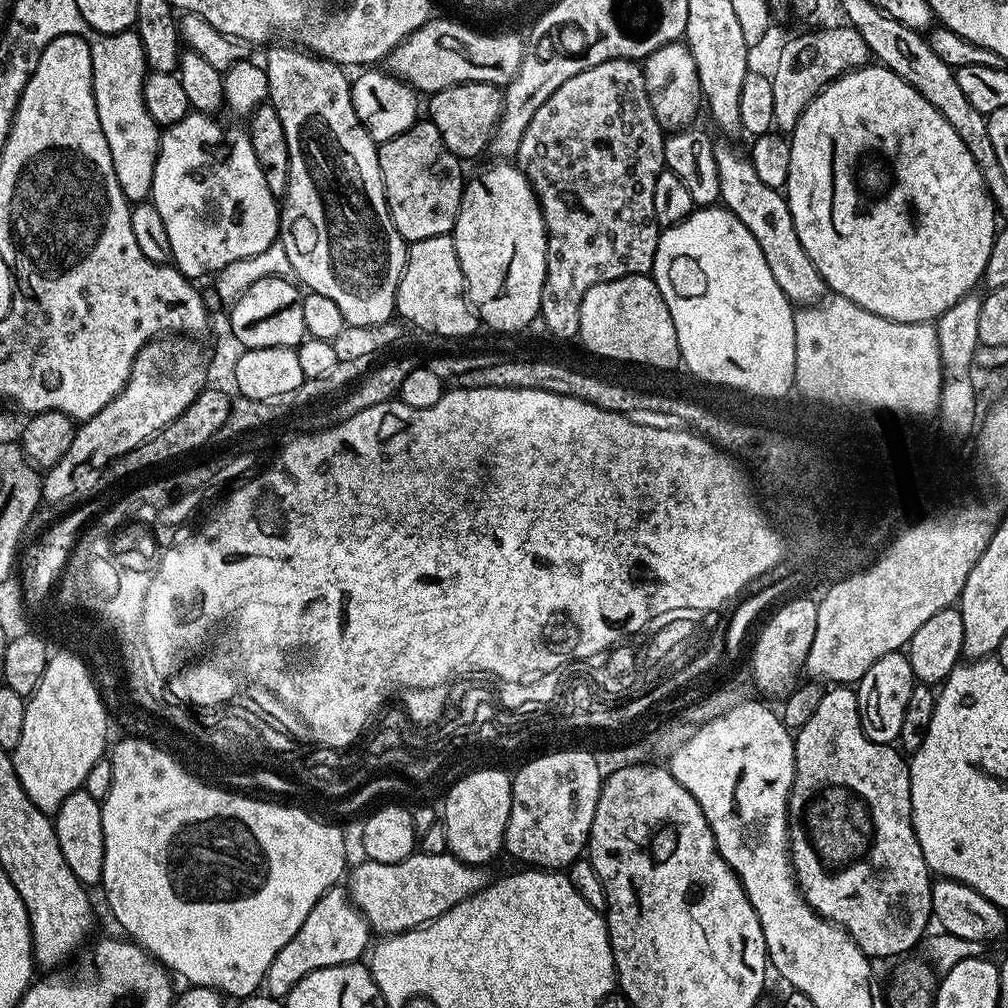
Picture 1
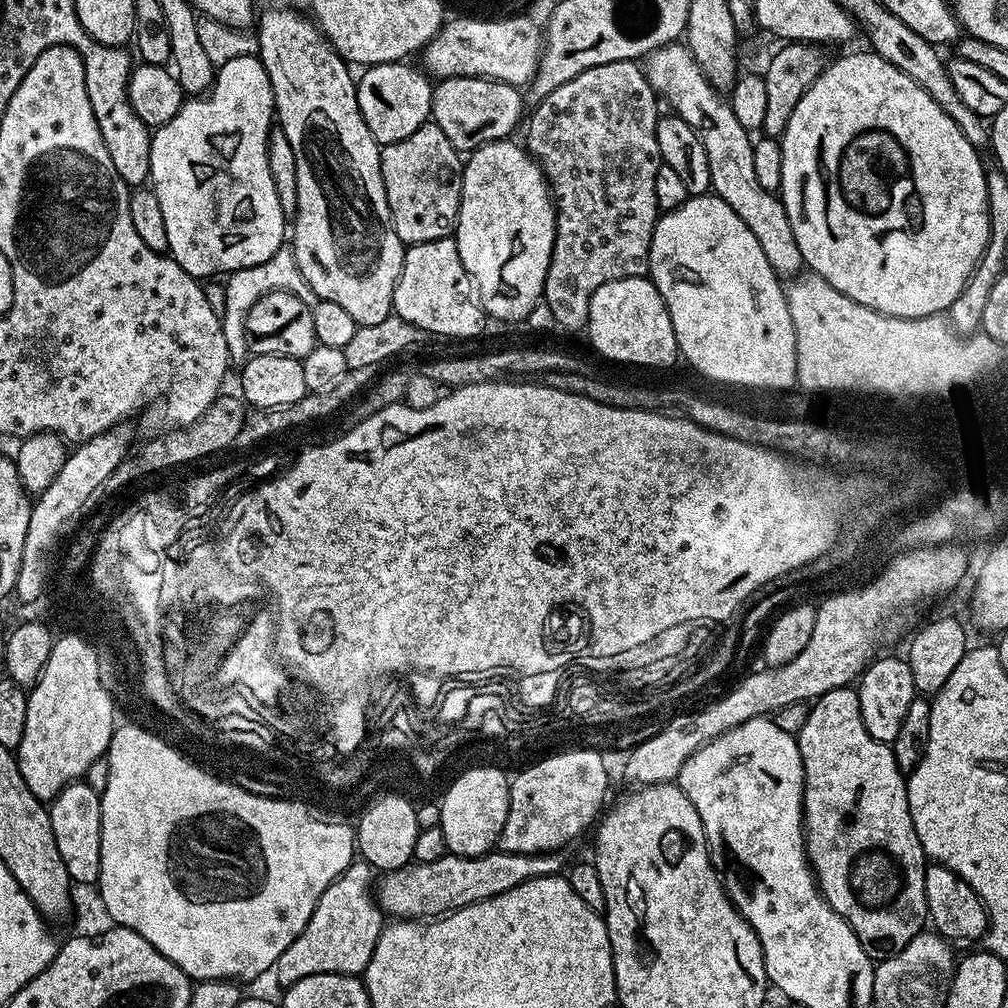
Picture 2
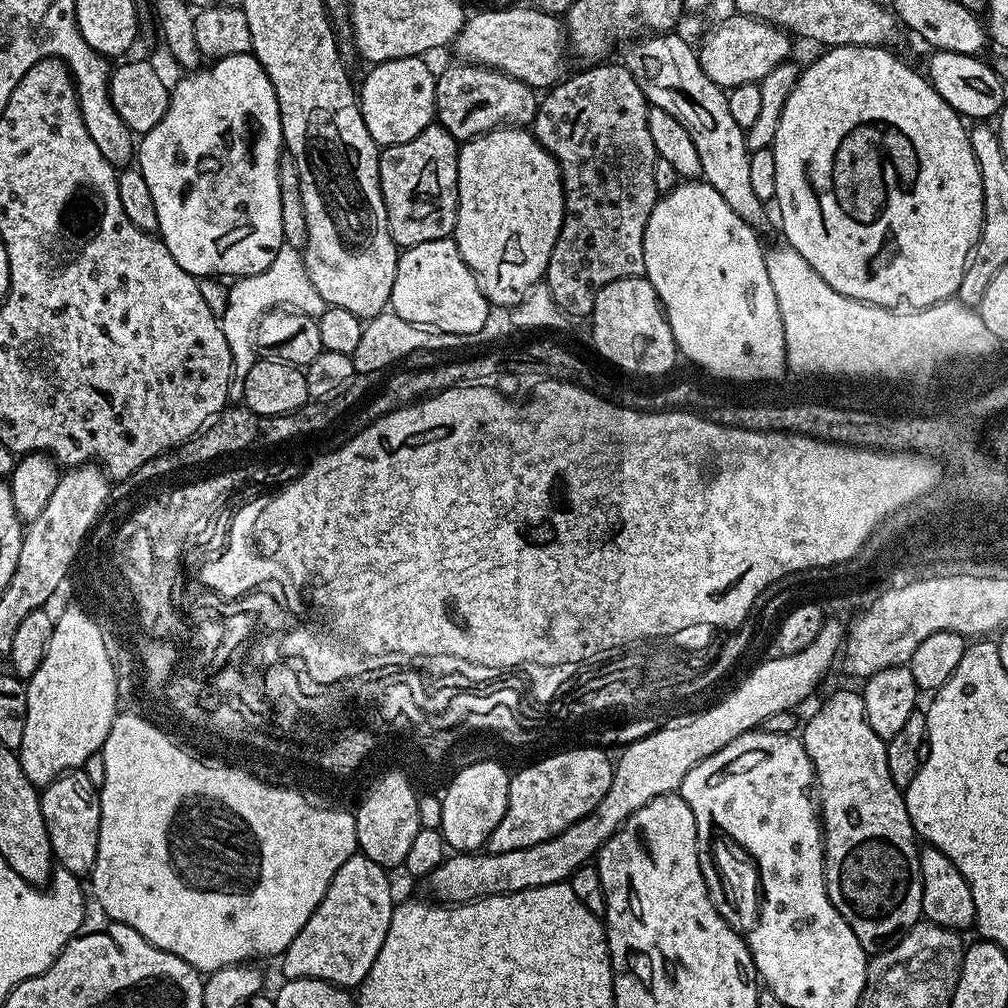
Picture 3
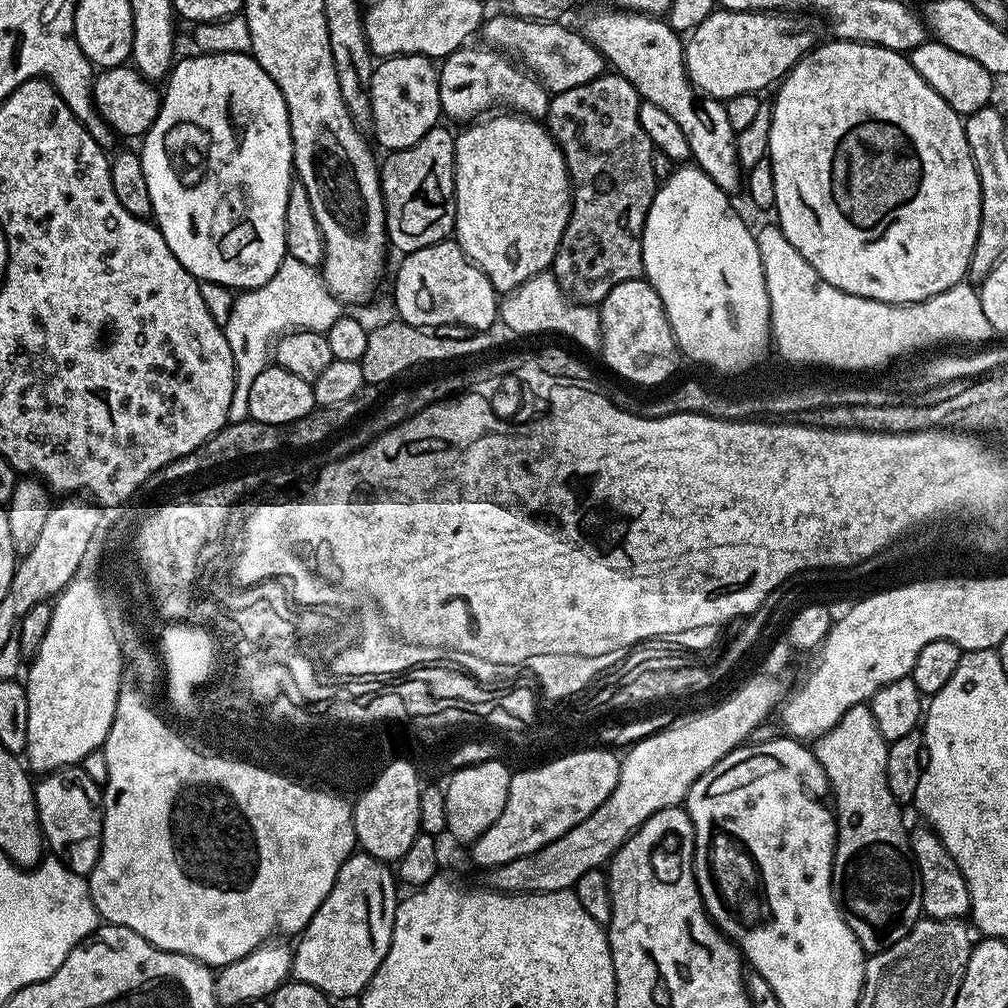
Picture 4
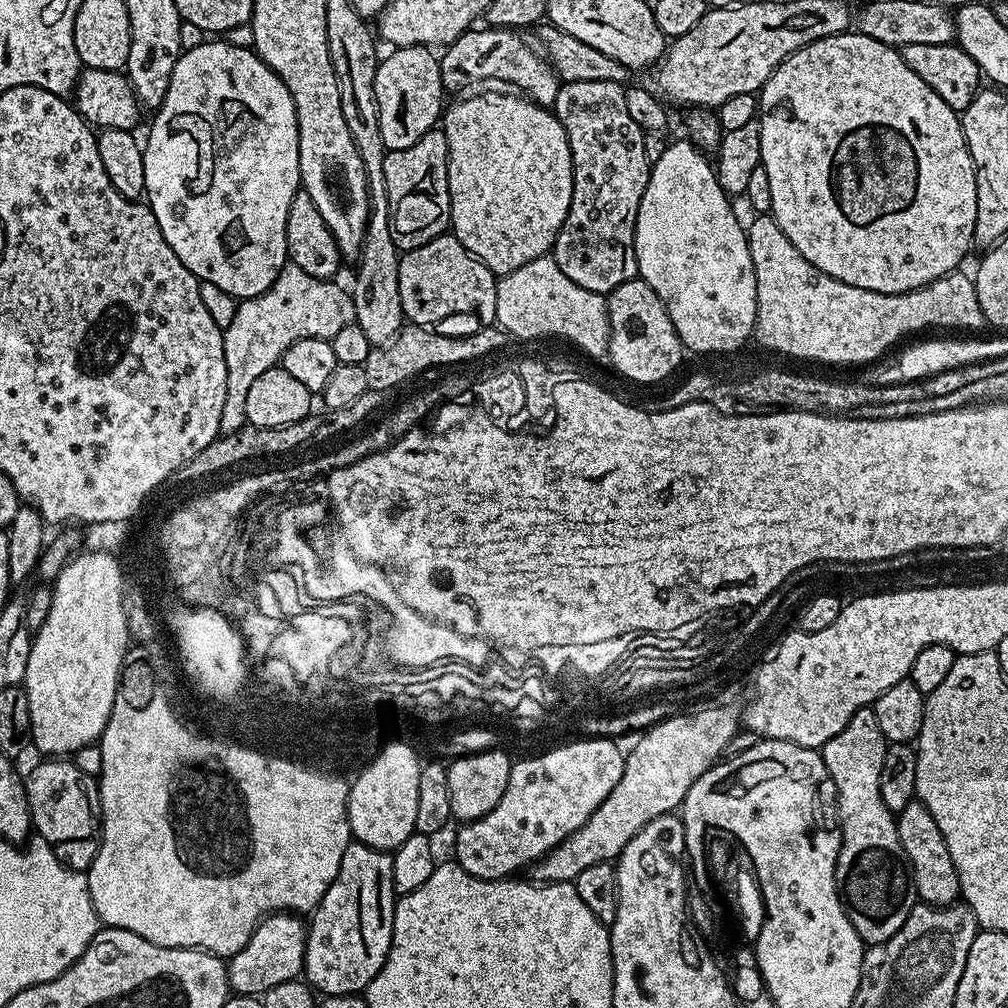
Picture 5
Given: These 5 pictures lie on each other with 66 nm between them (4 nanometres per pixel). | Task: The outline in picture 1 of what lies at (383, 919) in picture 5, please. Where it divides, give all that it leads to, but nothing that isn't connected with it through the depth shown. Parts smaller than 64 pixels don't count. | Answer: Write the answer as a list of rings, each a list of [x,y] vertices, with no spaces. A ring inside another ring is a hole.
[[[343,887],[332,888],[325,896],[318,898],[310,914],[306,914],[306,922],[302,922],[298,934],[294,934],[294,938],[290,938],[290,942],[278,950],[274,962],[270,962],[270,970],[266,970],[263,983],[267,995],[287,997],[294,986],[298,986],[306,974],[314,974],[314,970],[357,963],[363,957],[360,955],[369,951],[368,936],[368,921],[357,910],[351,896]]]

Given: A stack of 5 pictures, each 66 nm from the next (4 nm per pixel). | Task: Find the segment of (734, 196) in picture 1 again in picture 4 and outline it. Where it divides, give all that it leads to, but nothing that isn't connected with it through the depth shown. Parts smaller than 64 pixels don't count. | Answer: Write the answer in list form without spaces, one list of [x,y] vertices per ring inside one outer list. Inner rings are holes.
[[[605,6],[605,8],[598,9],[597,12],[590,13],[585,18],[582,28],[591,44],[603,54],[605,61],[611,67],[613,64],[616,67],[613,69],[619,75],[626,77],[647,103],[662,106],[662,110],[666,110],[666,114],[670,114],[670,118],[674,118],[674,122],[678,122],[682,134],[686,134],[686,142],[692,151],[691,159],[694,161],[695,167],[703,170],[723,192],[735,193],[735,188],[739,184],[741,187],[742,184],[742,169],[736,153],[737,133],[730,126],[730,118],[726,118],[724,104],[713,96],[697,92],[695,86],[688,81],[688,71],[684,65],[685,41],[682,39],[681,33],[674,31],[668,25],[667,19],[661,18],[659,15],[647,12],[629,12],[611,6]]]

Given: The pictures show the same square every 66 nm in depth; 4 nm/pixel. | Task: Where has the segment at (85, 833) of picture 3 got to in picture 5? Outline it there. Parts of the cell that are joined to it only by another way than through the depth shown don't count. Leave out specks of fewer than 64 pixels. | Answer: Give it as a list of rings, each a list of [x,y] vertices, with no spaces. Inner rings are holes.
[[[52,758],[48,764],[40,764],[32,772],[32,777],[27,777],[26,791],[28,794],[28,808],[32,812],[32,827],[38,833],[39,839],[45,844],[51,844],[56,857],[68,868],[75,872],[87,873],[92,859],[100,849],[102,835],[102,817],[100,815],[100,785],[93,777],[88,776],[74,762],[64,758]]]

